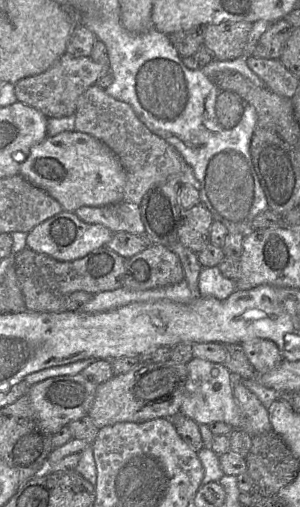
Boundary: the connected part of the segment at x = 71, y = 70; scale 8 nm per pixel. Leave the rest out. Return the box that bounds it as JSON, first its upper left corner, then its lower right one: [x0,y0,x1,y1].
[16,53,110,118]

